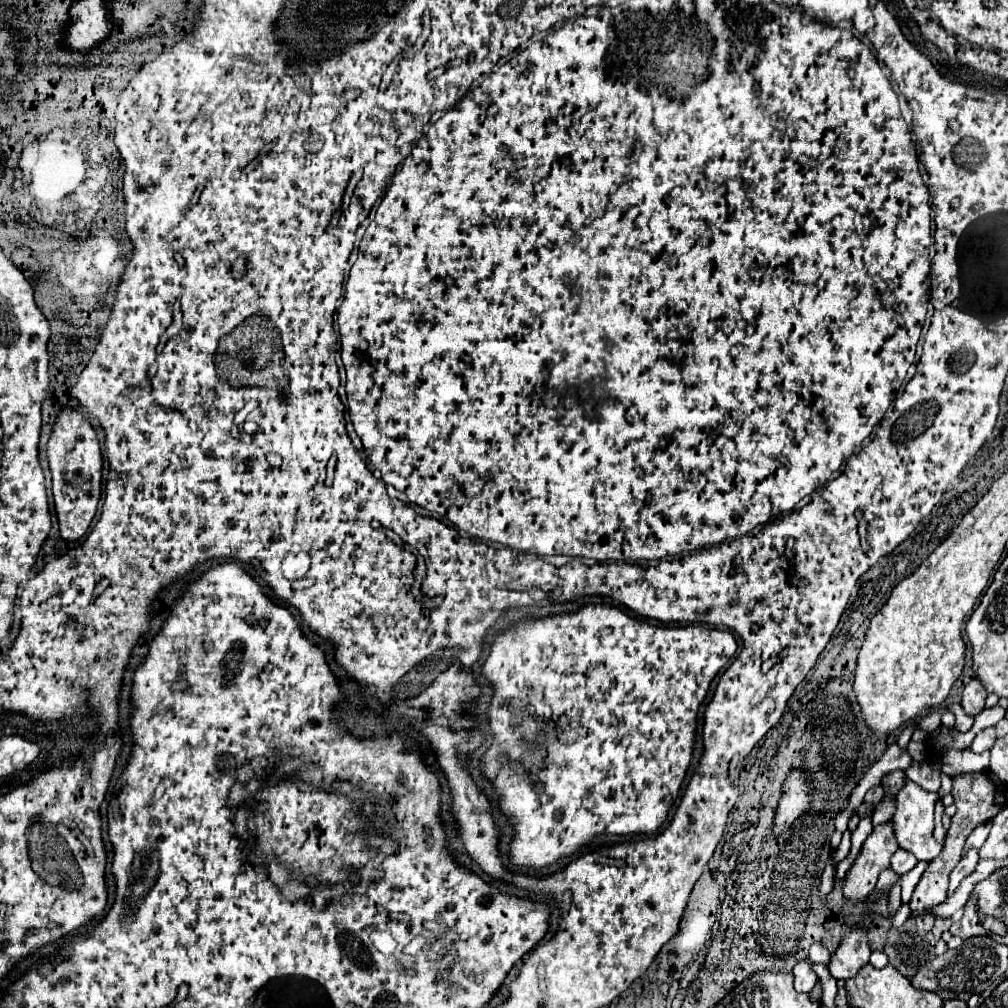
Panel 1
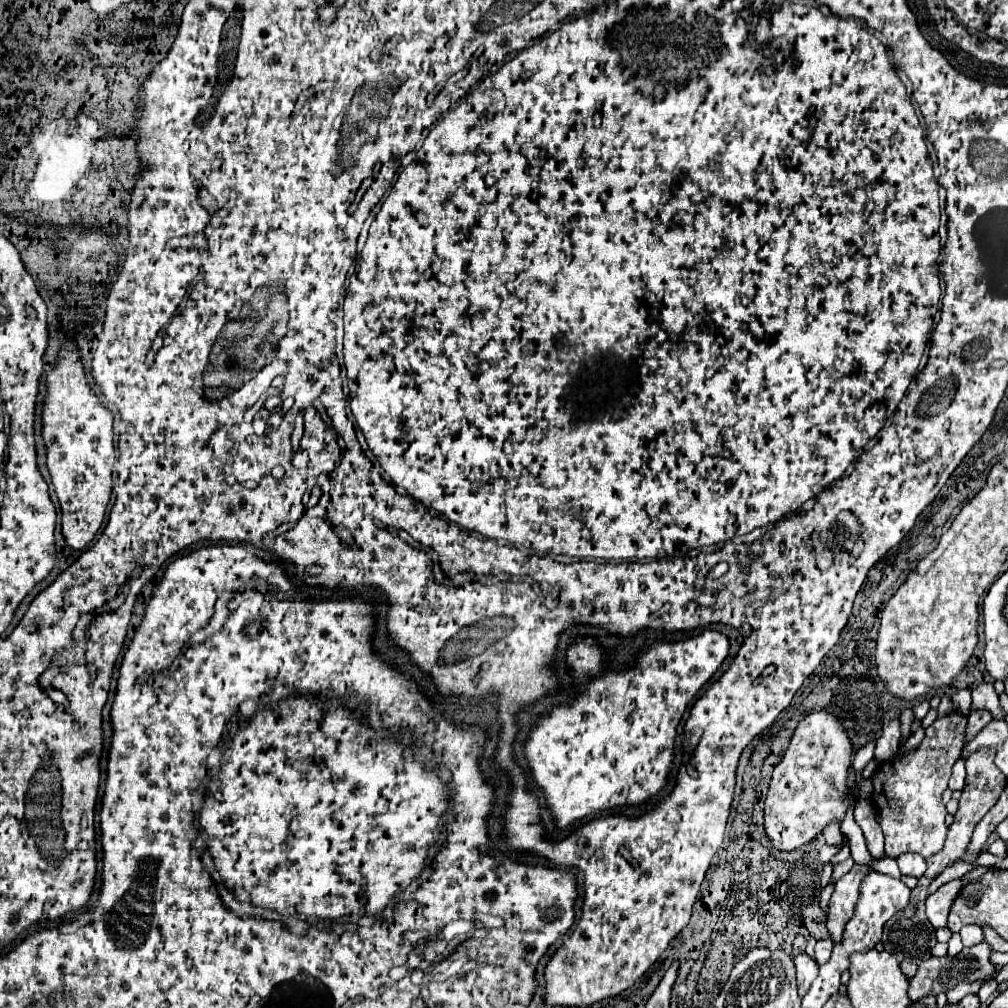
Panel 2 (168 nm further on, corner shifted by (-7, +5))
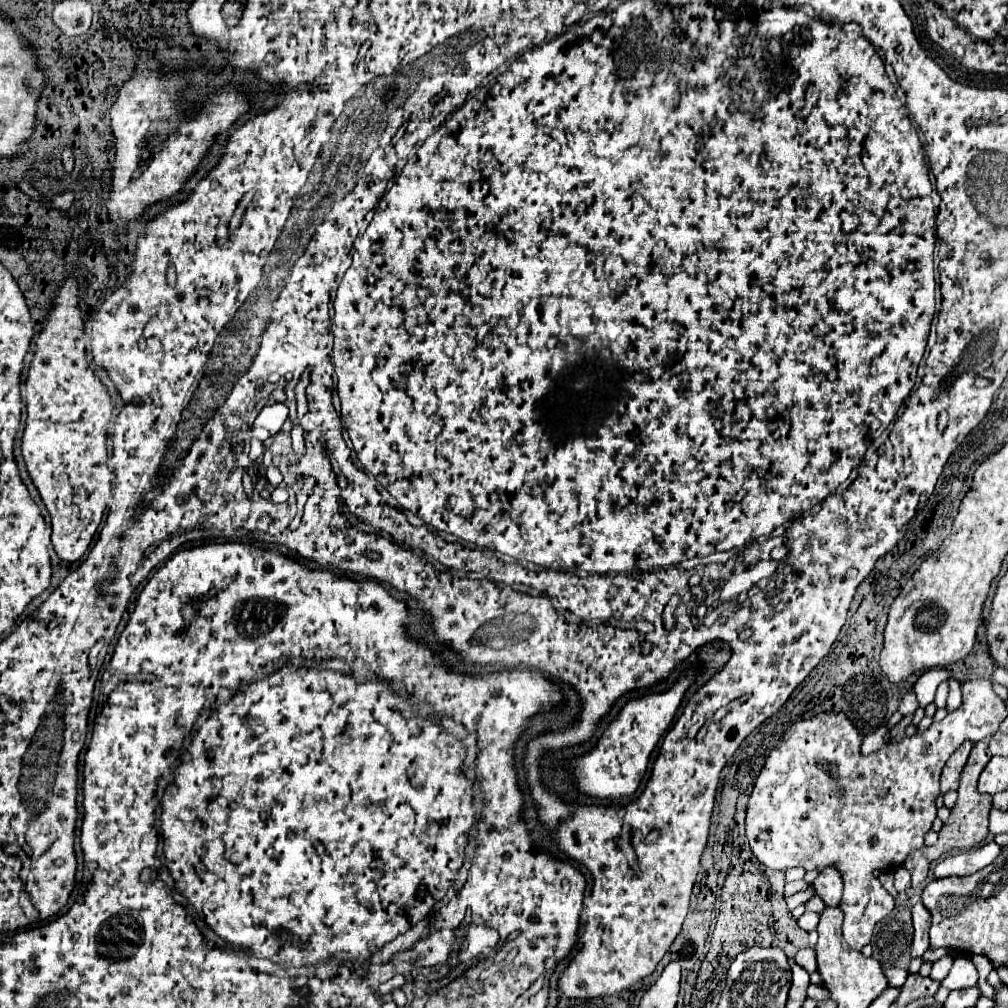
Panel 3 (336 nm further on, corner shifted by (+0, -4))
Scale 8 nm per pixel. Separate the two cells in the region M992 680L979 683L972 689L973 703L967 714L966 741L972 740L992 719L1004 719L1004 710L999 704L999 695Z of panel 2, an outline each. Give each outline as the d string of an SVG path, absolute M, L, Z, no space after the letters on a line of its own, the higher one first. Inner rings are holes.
M988 680L986 683L979 683L972 689L971 710L986 709L986 711L990 711L990 715L993 715L993 719L1004 719L1004 710L999 704L1000 696L993 688L992 682L992 680Z
M986 709L971 710L967 715L966 741L972 740L974 735L993 719L993 715L990 715L990 711L986 711Z

